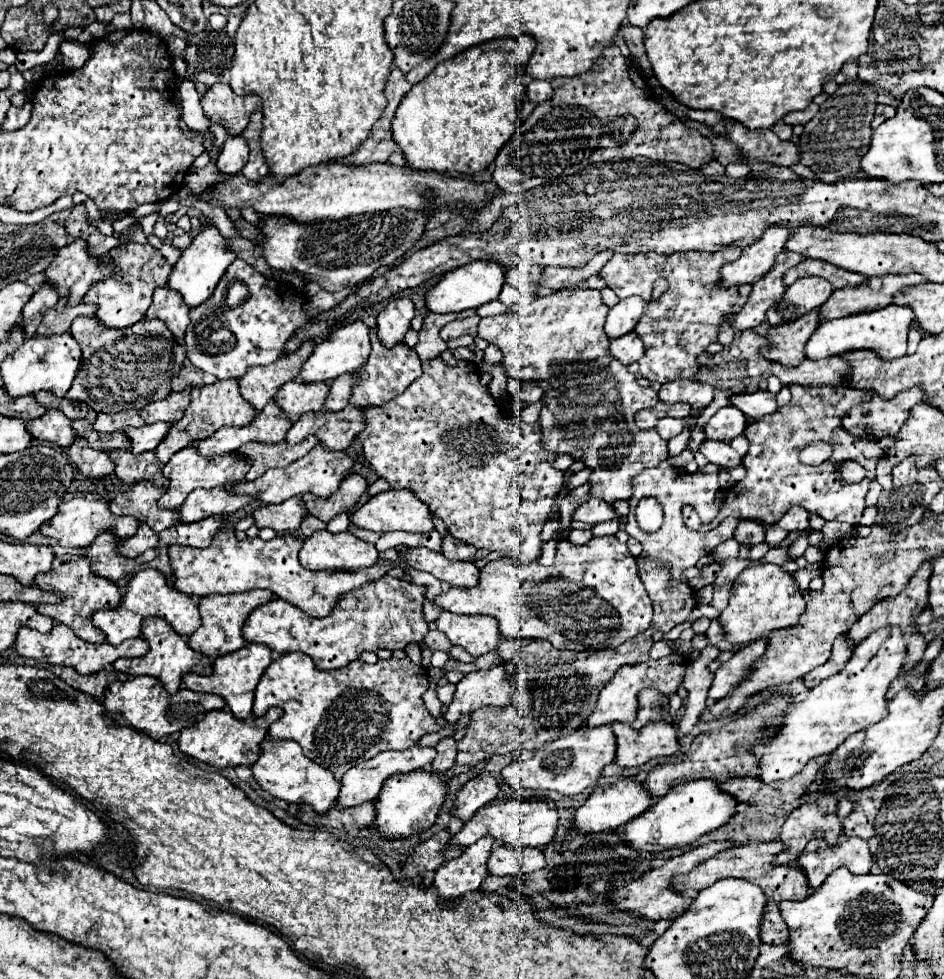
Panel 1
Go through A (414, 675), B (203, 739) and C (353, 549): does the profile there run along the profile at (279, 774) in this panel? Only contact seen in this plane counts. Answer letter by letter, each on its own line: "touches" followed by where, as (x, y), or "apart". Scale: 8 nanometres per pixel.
A: touches (306, 755)
B: touches (260, 750)
C: apart

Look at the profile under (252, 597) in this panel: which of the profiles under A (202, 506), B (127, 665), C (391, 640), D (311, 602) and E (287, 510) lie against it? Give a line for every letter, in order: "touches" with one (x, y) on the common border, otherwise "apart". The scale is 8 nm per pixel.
A: apart
B: touches (198, 651)
C: touches (249, 615)
D: touches (242, 591)
E: apart

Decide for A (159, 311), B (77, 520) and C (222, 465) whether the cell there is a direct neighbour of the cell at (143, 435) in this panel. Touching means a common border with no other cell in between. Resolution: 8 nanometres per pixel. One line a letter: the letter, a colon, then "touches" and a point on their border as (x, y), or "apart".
A: apart
B: apart
C: apart

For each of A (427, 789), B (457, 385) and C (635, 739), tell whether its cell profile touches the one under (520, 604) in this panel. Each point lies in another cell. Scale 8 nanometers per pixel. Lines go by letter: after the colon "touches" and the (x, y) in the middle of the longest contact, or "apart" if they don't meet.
A: apart
B: touches (518, 562)
C: apart

